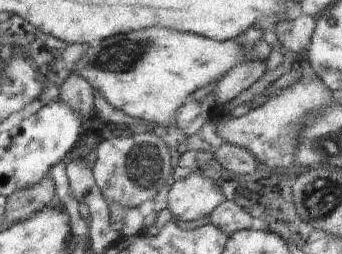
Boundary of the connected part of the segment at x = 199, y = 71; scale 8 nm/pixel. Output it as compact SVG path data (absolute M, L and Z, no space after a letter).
M155 26L91 45L72 72L89 80L93 91L98 89L99 94L123 114L137 121L149 121L159 128L169 128L193 92L219 82L237 64L259 60L249 55L249 51L256 42L263 40L262 36L262 30L251 27L243 36L218 42L199 34Z

